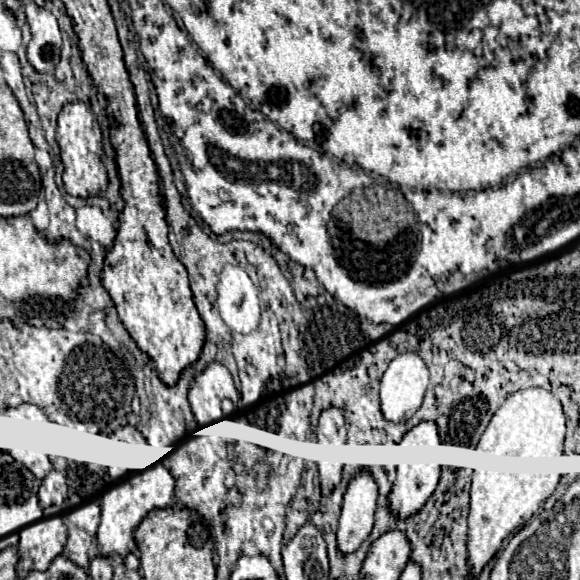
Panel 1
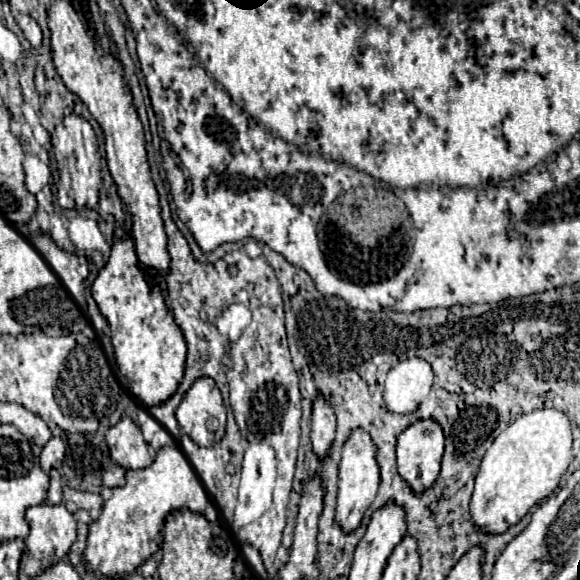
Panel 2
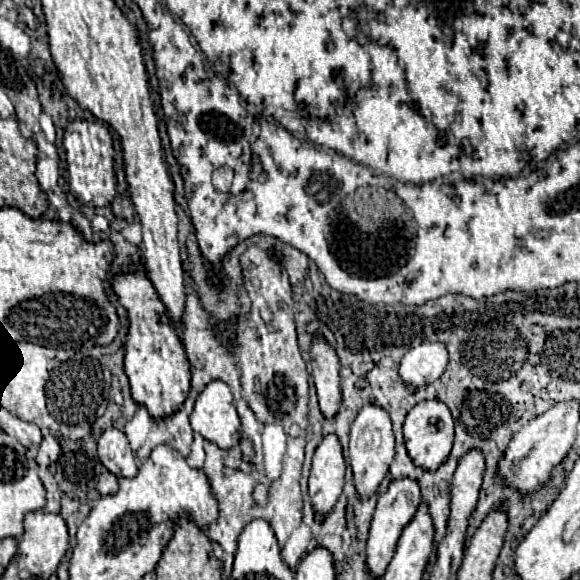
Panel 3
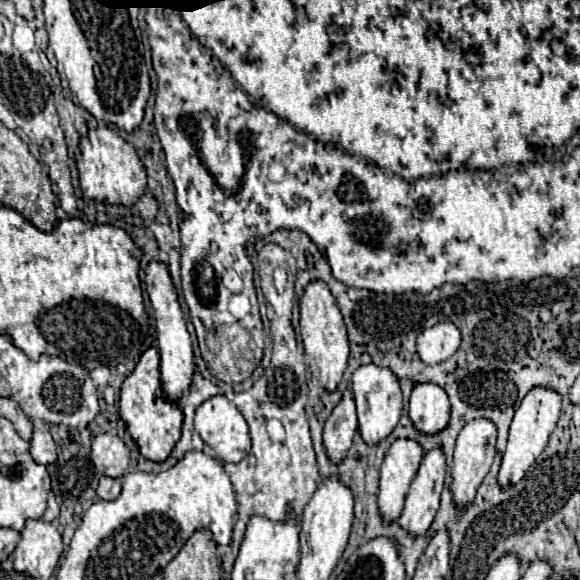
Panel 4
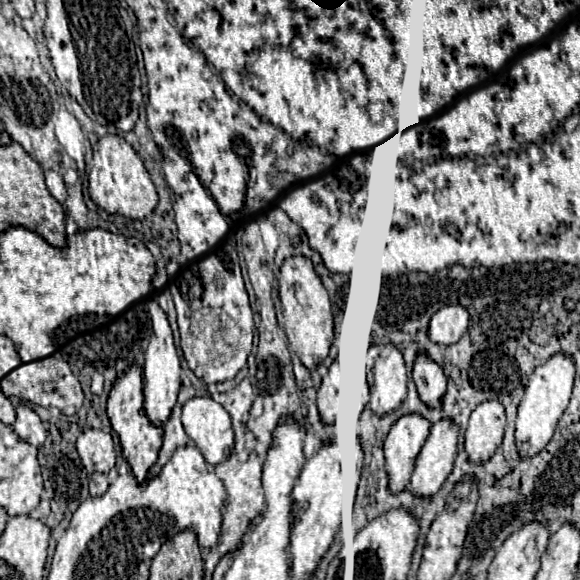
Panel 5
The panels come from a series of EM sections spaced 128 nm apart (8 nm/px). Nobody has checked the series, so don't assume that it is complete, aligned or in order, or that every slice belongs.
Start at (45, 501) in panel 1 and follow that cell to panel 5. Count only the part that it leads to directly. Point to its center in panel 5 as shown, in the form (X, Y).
(28, 425)

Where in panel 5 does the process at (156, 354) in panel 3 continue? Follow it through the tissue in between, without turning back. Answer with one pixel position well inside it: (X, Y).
(141, 444)

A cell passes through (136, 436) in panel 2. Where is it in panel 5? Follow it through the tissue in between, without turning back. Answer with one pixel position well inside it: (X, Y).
(96, 448)

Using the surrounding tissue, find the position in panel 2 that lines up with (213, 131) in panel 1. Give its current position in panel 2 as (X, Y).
(203, 139)

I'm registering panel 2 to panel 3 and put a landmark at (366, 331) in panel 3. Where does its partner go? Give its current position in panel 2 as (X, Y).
(360, 335)

